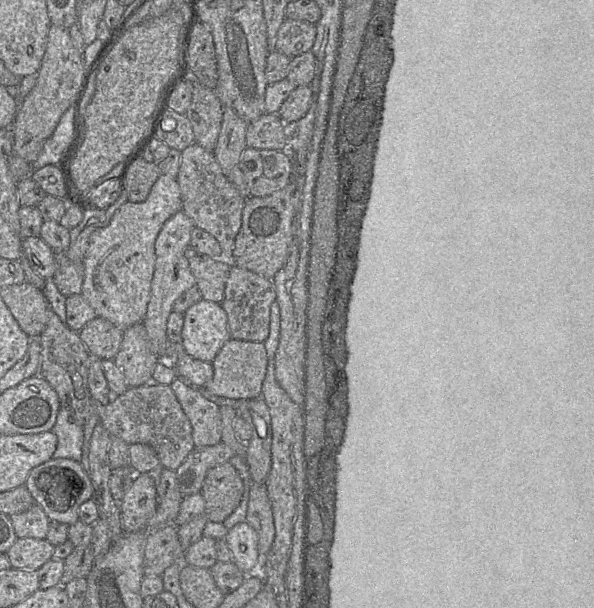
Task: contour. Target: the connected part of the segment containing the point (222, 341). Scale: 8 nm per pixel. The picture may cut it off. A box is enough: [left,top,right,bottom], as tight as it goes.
[181,298,231,363]

